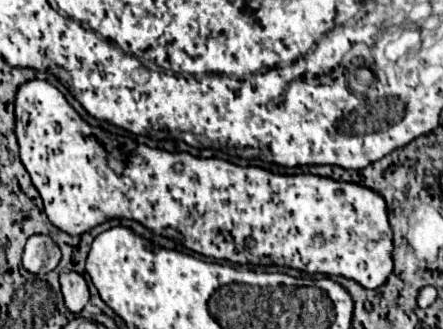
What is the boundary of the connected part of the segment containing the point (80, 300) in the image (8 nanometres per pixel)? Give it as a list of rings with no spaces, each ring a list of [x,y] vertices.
[[[74,271],[60,273],[60,285],[62,285],[62,295],[66,301],[66,307],[72,313],[80,313],[84,309],[84,305],[90,301],[90,291],[88,291],[84,277]]]

